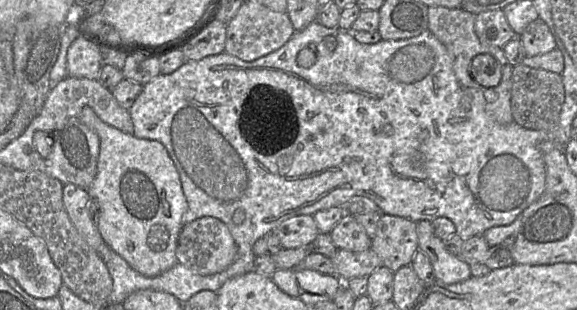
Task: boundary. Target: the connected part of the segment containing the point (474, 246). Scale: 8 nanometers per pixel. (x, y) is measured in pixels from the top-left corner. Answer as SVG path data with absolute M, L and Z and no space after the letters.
M476 235L464 241L460 258L469 265L481 263L491 270L515 263L507 248L489 245L482 235Z

